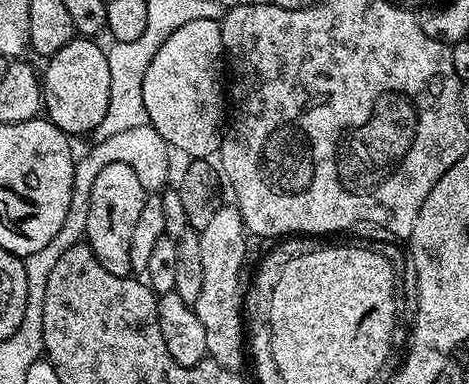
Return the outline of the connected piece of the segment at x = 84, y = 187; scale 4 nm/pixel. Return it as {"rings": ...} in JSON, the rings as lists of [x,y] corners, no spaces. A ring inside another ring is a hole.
{"rings":[[[147,124],[142,127],[133,127],[130,131],[121,131],[118,135],[110,135],[110,139],[102,139],[93,144],[93,149],[84,158],[75,162],[72,171],[72,194],[70,195],[70,211],[66,211],[66,219],[62,219],[62,227],[58,227],[58,235],[42,247],[42,251],[34,251],[26,258],[30,266],[28,274],[28,292],[32,295],[42,295],[46,291],[46,279],[50,279],[50,271],[54,271],[54,263],[62,259],[65,251],[70,247],[81,244],[86,227],[86,215],[90,203],[90,187],[94,179],[98,179],[98,171],[106,167],[106,163],[125,161],[132,165],[134,171],[140,176],[140,182],[145,191],[160,191],[169,184],[168,181],[168,153],[170,146],[164,142],[162,135],[154,131],[152,126]]]}

